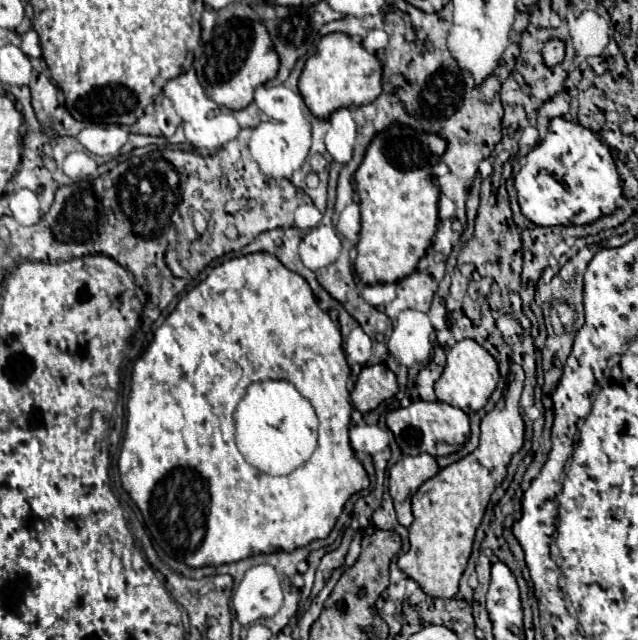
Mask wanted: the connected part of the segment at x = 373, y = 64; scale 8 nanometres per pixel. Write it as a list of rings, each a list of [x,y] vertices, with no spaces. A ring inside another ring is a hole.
[[[330,33],[320,39],[316,53],[308,57],[298,79],[298,89],[310,113],[318,119],[328,119],[336,109],[372,103],[382,93],[382,65],[374,53],[368,53],[360,45],[360,41],[344,33]]]

